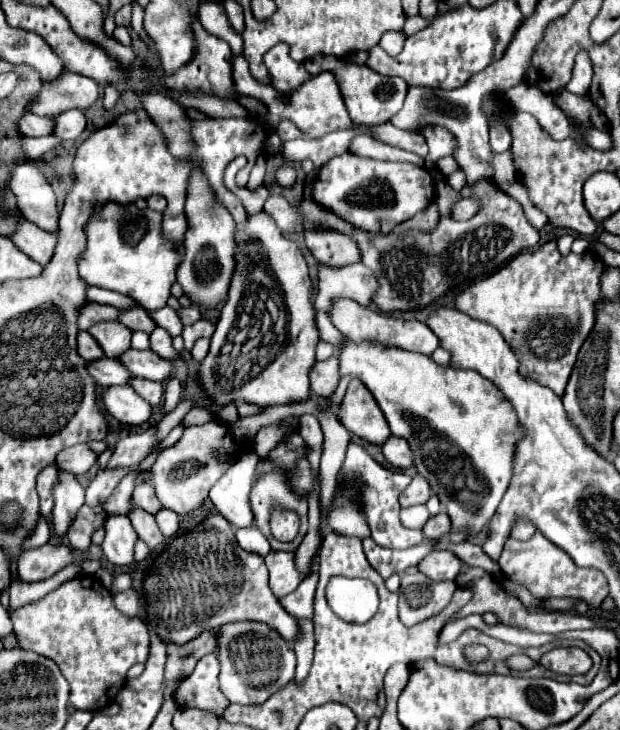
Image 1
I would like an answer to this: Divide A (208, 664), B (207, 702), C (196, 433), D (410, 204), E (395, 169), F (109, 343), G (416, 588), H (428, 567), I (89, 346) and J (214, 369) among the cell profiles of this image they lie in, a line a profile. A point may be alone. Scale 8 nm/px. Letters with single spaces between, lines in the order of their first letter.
A B
C
D E
F
G
H
I
J

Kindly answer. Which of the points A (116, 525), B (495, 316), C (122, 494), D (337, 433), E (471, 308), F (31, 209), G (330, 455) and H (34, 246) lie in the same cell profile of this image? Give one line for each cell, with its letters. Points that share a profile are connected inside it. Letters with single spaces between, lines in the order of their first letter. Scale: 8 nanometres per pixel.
A
B E
C
D G
F
H

